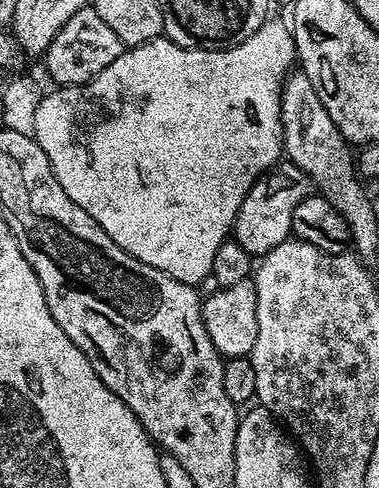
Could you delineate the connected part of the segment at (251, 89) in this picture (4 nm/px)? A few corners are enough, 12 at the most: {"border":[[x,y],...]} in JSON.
{"border":[[289,23],[36,106],[64,194],[201,285],[283,155]]}

